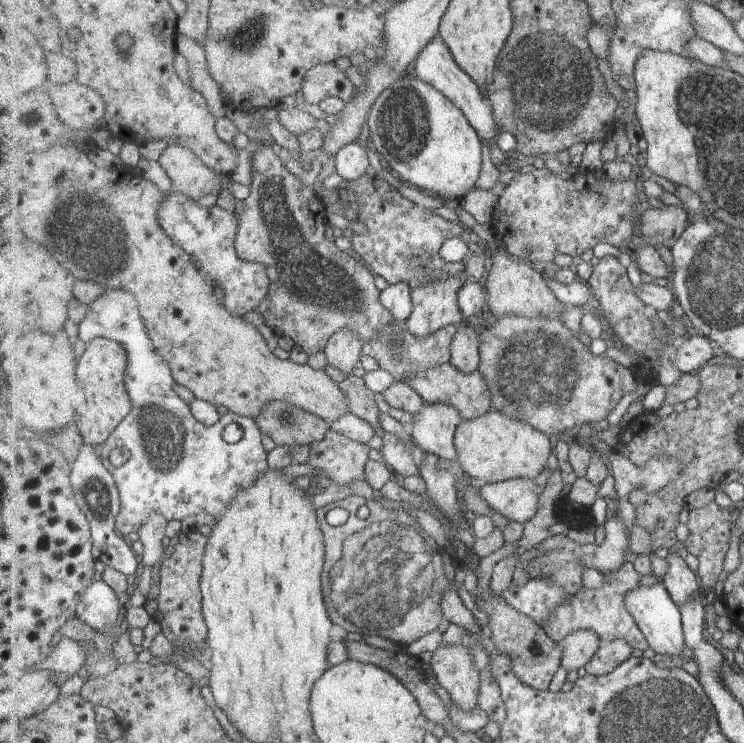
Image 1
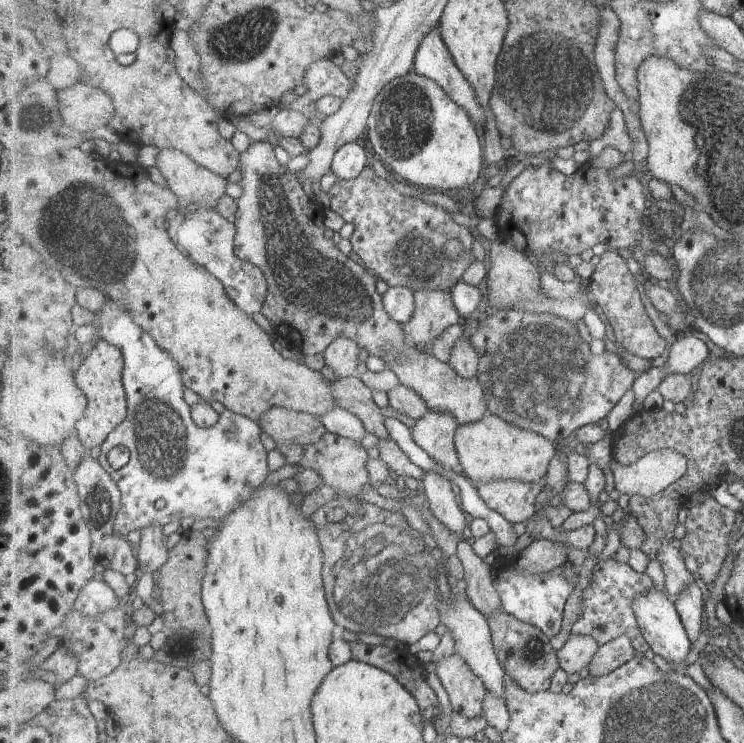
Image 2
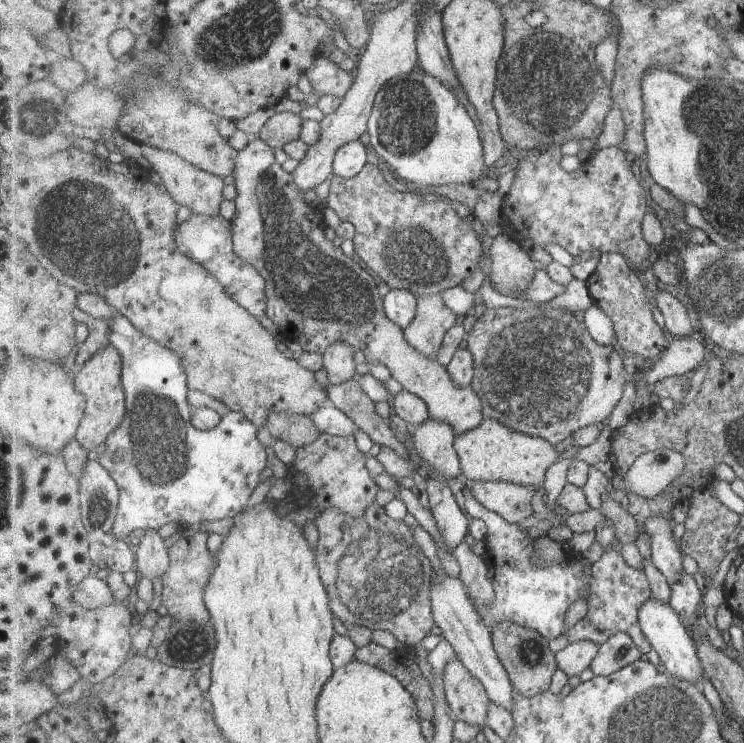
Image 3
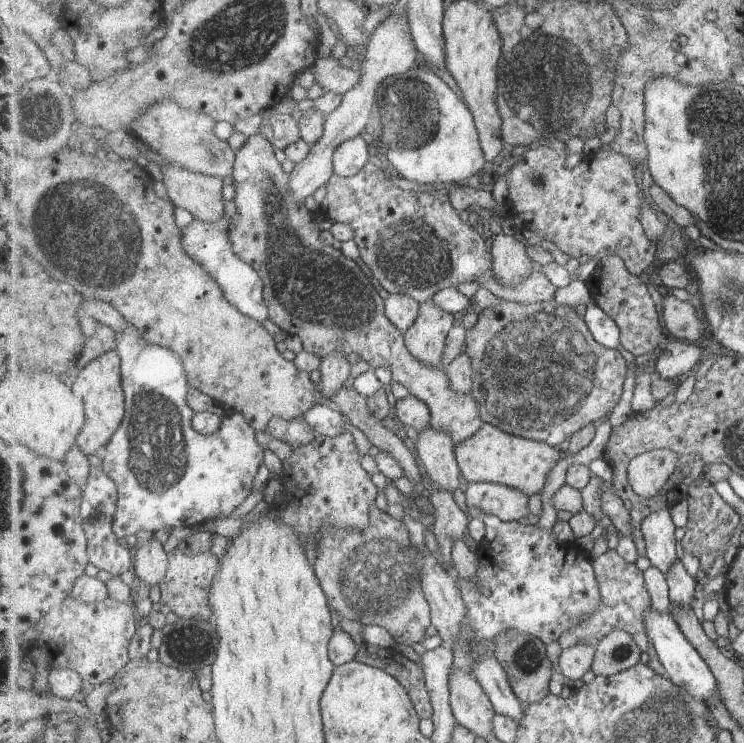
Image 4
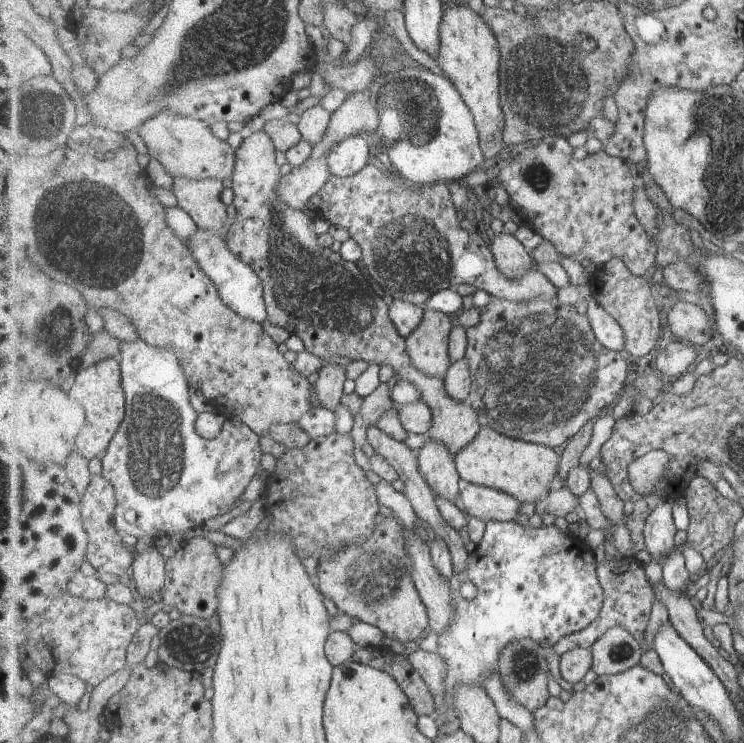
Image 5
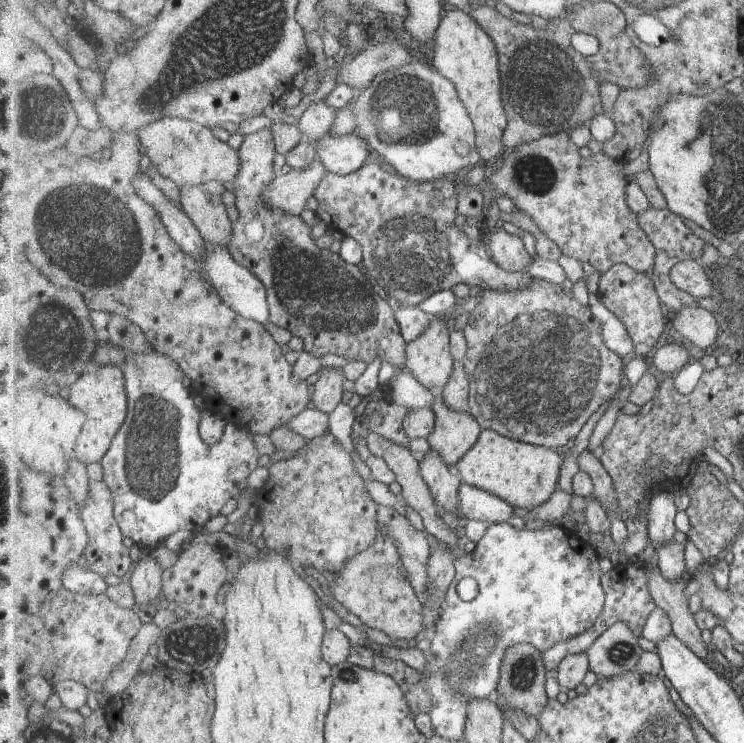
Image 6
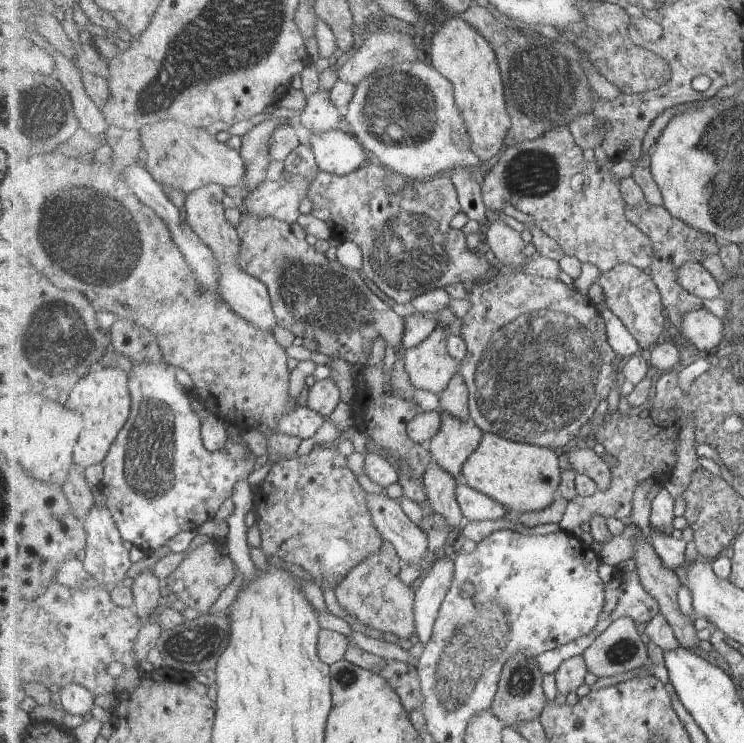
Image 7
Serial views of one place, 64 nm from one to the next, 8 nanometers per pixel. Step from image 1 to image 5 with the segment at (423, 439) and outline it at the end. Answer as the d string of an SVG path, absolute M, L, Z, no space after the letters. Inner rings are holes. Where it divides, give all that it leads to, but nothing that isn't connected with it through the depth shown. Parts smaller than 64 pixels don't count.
M426 437L426 442L417 451L421 475L437 496L453 500L459 493L459 475L455 456L450 454L445 444Z

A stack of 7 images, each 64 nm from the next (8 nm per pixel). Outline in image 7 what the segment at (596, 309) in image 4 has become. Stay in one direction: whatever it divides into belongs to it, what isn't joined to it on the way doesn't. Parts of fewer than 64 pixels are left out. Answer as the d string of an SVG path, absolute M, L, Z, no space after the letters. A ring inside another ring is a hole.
M609 309L599 310L605 320L607 334L609 334L609 346L613 352L617 352L619 358L631 358L640 353L641 346L628 332L624 323Z

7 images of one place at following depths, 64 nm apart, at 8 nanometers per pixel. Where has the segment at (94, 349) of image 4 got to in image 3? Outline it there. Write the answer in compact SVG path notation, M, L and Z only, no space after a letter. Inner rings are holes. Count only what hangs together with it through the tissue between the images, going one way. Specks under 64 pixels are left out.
M76 307L72 310L71 316L74 322L88 324L89 334L82 346L79 348L74 363L83 364L93 354L101 348L107 347L109 342L109 332L111 329L108 324L101 319L92 319L92 317L78 310Z

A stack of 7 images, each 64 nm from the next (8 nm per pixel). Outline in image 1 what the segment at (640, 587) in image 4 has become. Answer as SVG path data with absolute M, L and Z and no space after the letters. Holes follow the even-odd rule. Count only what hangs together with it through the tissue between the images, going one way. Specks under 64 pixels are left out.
M629 561L623 564L617 572L603 575L604 581L601 587L580 588L571 598L575 630L593 630L603 643L610 643L614 640L627 640L631 648L637 648L637 650L641 651L647 650L647 648L650 648L650 644L645 638L645 634L641 632L637 621L633 618L633 614L627 610L625 598L633 588L637 588L641 584L655 584L655 582L659 581L659 578L655 575L645 576L640 574L637 572L637 568L633 568L632 562Z

